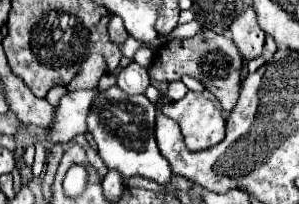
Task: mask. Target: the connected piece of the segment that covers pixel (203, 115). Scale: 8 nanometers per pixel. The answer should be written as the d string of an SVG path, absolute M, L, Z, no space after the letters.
M189 91L181 101L165 103L161 113L179 123L185 145L191 151L207 149L225 137L223 111L203 93Z

